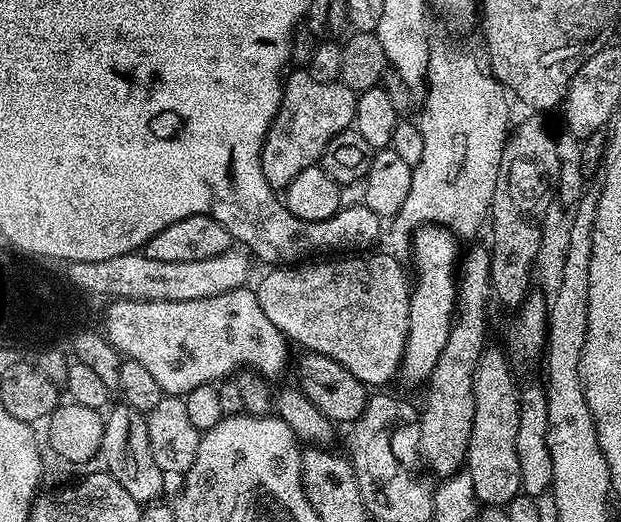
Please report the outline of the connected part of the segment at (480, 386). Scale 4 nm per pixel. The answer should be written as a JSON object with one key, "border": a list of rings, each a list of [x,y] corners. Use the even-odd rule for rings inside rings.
{"border":[[[483,348],[482,358],[474,372],[481,379],[474,386],[474,422],[470,446],[464,462],[465,472],[472,475],[474,494],[483,506],[506,506],[518,496],[522,487],[524,465],[518,458],[518,393],[514,389],[501,389],[494,377],[506,377],[510,373],[511,360],[498,349]]]}

